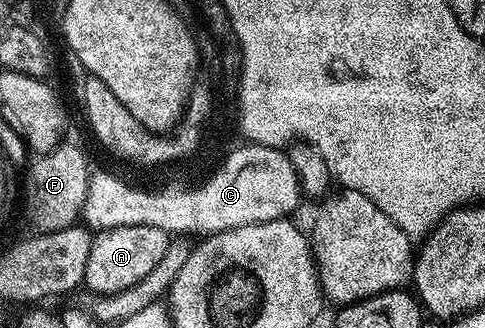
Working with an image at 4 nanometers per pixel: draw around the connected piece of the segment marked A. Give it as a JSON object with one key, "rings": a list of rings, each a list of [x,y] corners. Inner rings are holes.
{"rings":[[[116,227],[115,229],[101,230],[94,237],[92,251],[88,255],[85,288],[90,288],[91,294],[105,295],[119,293],[132,287],[132,283],[140,283],[140,279],[144,279],[144,275],[148,275],[148,271],[152,271],[152,267],[156,267],[156,263],[160,263],[160,259],[166,248],[169,247],[171,240],[171,234],[165,233],[160,227]]]}

